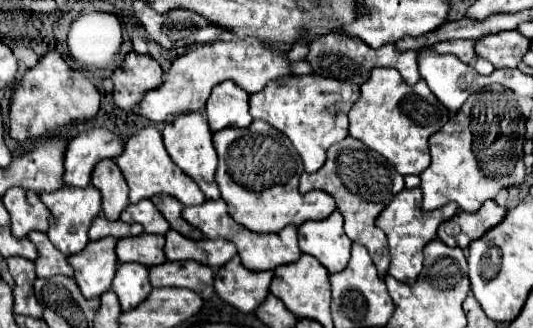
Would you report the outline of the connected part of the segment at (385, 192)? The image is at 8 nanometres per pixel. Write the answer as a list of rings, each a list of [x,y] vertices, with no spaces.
[[[343,139],[341,143],[335,143],[327,151],[325,165],[315,173],[303,173],[301,175],[301,193],[309,193],[313,189],[321,189],[335,197],[337,209],[345,217],[345,235],[367,247],[379,275],[383,277],[389,267],[389,249],[387,249],[387,237],[381,229],[375,227],[377,215],[387,207],[387,203],[405,187],[403,177],[395,171],[395,167],[377,151],[365,147],[357,139]]]

